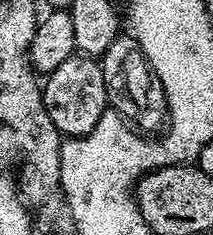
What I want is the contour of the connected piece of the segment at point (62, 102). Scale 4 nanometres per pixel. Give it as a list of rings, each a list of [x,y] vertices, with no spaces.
[[[73,54],[50,72],[45,82],[41,91],[42,102],[47,116],[61,135],[81,138],[91,133],[108,108],[109,91],[101,65],[95,59]]]

